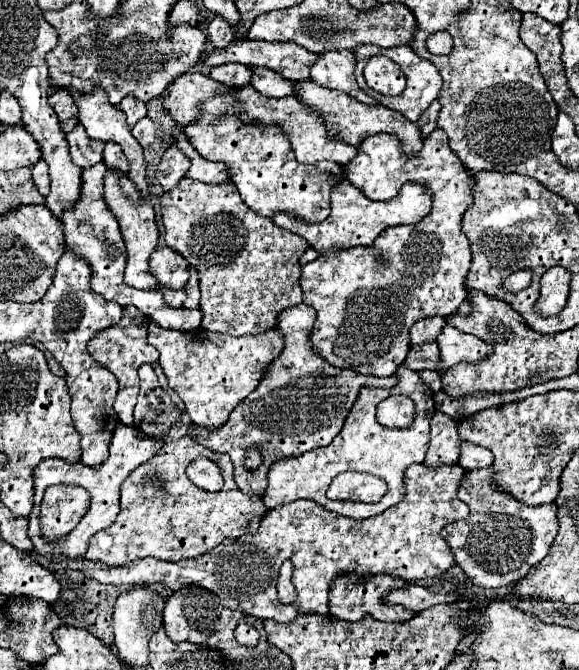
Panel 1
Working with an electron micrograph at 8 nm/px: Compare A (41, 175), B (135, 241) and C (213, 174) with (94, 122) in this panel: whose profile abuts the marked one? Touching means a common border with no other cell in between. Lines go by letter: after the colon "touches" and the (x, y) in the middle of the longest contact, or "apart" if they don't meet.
A: apart
B: touches (136, 188)
C: apart

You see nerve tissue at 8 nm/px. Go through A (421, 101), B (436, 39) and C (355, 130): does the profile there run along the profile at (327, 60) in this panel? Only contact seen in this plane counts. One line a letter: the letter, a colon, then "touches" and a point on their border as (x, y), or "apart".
A: touches (357, 82)
B: apart
C: touches (342, 91)

